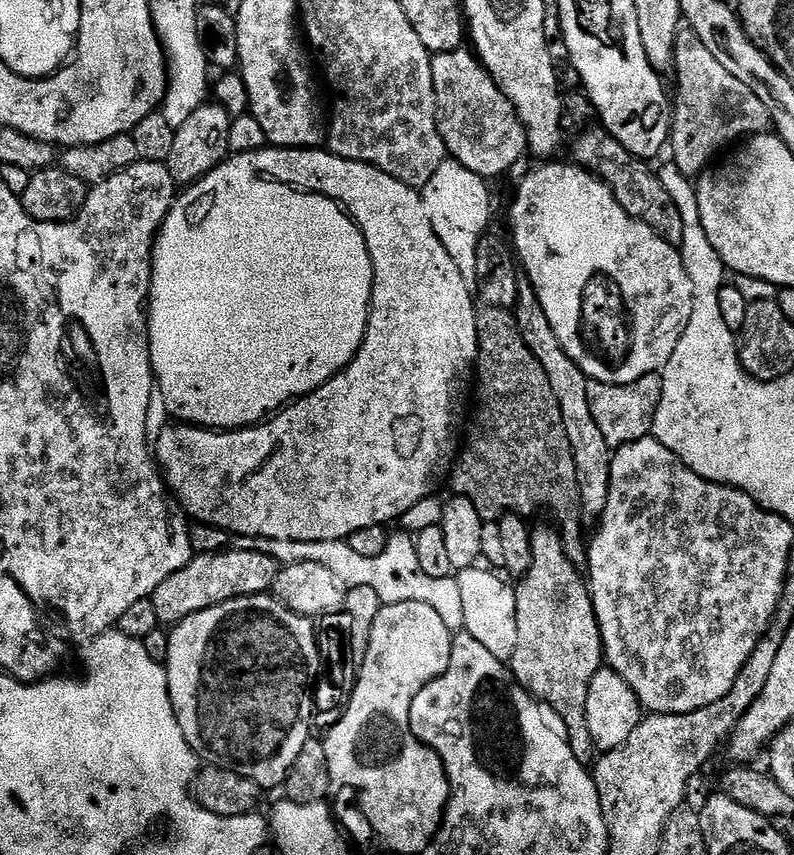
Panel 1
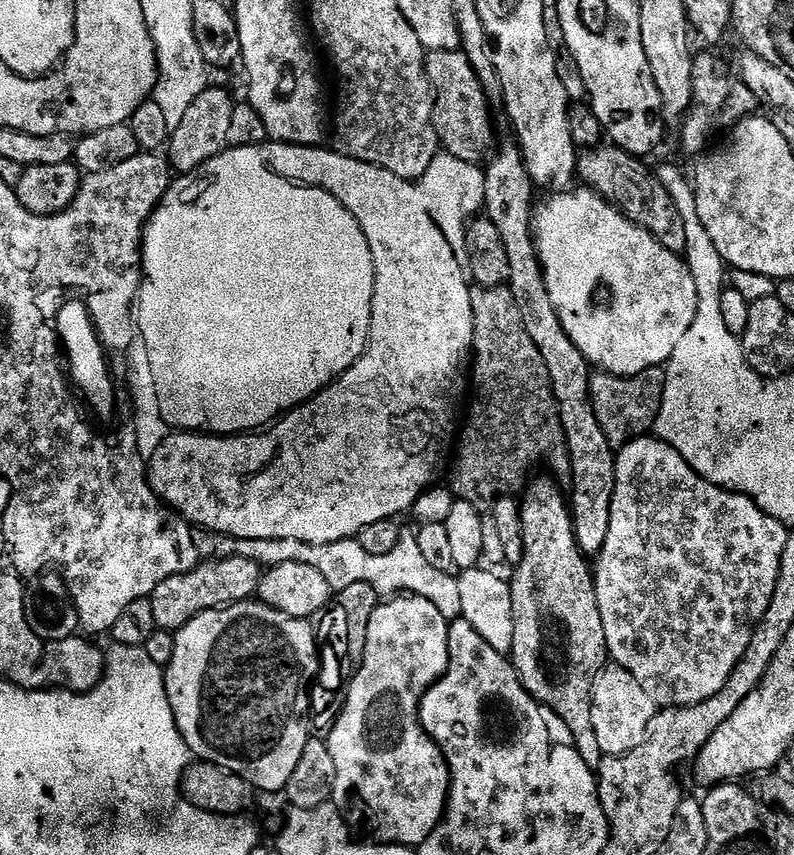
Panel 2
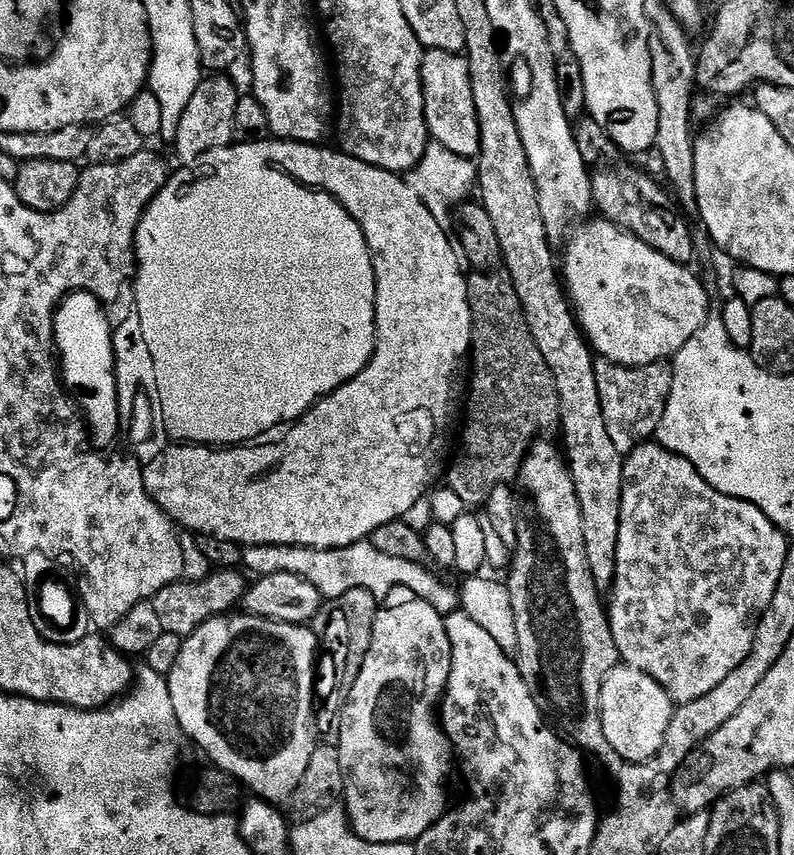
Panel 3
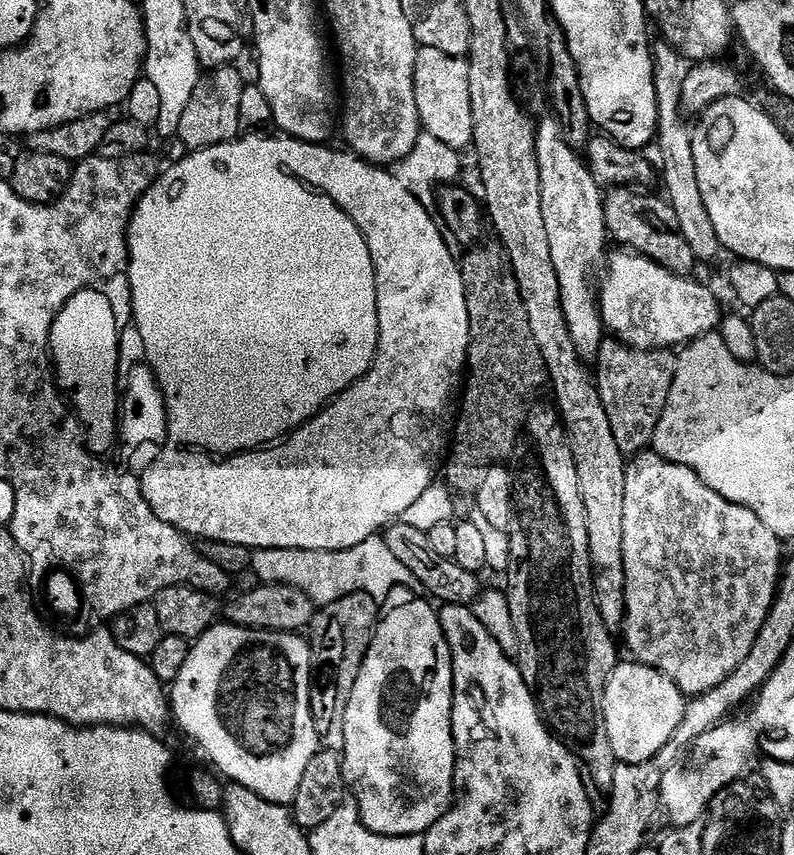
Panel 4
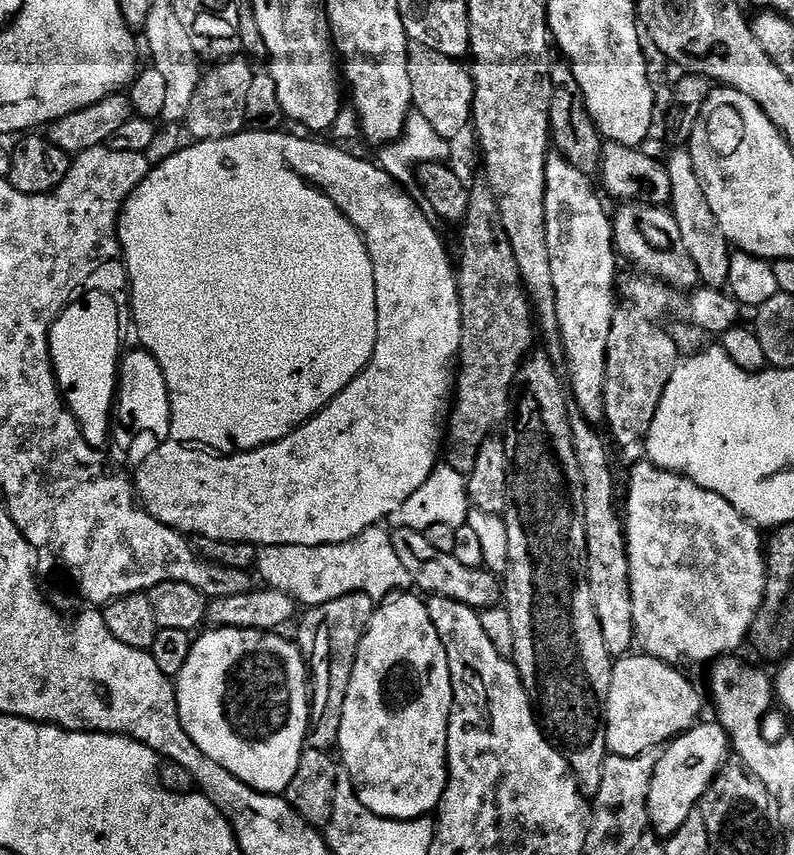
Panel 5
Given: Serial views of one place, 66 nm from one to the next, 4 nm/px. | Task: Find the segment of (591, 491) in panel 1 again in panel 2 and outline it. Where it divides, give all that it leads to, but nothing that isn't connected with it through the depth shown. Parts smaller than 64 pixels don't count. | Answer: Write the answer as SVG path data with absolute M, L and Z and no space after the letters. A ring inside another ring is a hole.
M511 142L499 152L500 149L487 161L484 173L486 215L494 222L494 226L498 226L498 234L502 234L502 243L510 258L507 287L514 294L514 302L518 302L518 310L522 310L522 322L526 322L526 331L530 333L530 338L534 338L534 346L538 346L542 362L546 362L546 370L550 370L550 382L554 386L572 458L570 507L576 541L585 557L596 558L606 546L606 536L610 534L610 502L614 498L616 452L606 434L602 434L602 426L598 426L598 418L594 414L592 372L588 359L582 350L578 350L578 346L574 346L574 342L570 342L570 334L566 334L558 318L558 310L554 310L554 302L550 300L550 290L546 288L540 255L536 253L536 237L532 231L534 183L515 143Z

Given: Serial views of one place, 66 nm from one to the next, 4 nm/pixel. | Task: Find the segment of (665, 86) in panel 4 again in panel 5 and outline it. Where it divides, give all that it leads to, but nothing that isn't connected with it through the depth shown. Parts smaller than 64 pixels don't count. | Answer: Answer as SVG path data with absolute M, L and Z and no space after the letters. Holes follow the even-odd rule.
M676 146L673 149L673 152L666 156L672 187L671 214L678 222L678 231L682 234L686 250L690 250L690 258L694 258L694 266L698 266L700 284L706 288L723 289L730 278L733 249L726 234L722 234L722 226L718 226L718 218L714 218L714 210L710 210L710 202L706 202L706 190L702 190L702 182L698 182L698 170L694 170L692 153L684 146Z

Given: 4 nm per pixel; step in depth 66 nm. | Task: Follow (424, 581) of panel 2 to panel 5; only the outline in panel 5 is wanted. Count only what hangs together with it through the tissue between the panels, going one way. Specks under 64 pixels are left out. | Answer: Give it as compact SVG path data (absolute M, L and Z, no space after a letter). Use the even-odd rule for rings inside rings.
M384 526L368 528L362 535L341 544L263 545L256 554L254 572L263 587L286 594L305 609L334 602L334 598L342 598L351 592L365 592L380 602L413 587L410 574L406 574L398 554L394 554L392 532Z

